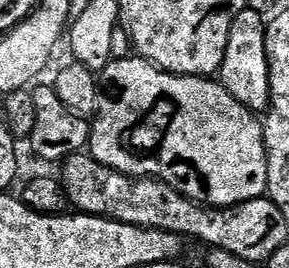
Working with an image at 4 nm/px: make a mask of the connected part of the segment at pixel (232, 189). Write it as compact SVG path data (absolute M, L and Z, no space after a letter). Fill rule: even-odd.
M137 55L111 59L100 71L100 96L98 111L92 121L90 130L89 156L95 157L102 165L112 167L121 173L129 173L131 177L148 177L170 185L182 197L193 201L203 207L229 207L251 201L257 197L267 196L266 184L268 183L268 159L266 158L266 134L264 125L255 114L245 109L217 80L209 77L178 77L175 73L165 73L148 61L142 60Z

